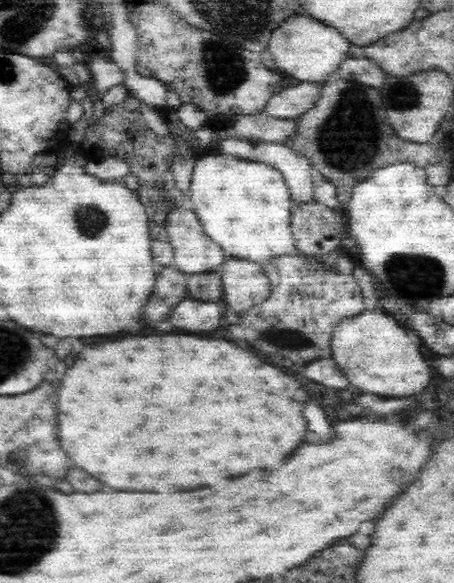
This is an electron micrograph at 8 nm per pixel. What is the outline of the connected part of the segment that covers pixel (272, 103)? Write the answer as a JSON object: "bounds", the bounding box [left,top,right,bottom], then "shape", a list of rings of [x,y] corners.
{"bounds":[266,79,326,119],"shape":[[[326,79],[300,80],[298,84],[288,84],[280,92],[274,92],[269,99],[266,112],[282,119],[297,119],[316,107],[322,95]]]}

